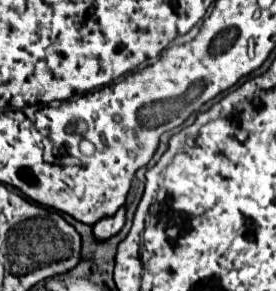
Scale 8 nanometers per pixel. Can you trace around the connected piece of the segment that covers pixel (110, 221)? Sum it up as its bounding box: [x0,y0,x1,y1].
[94,206,126,240]

